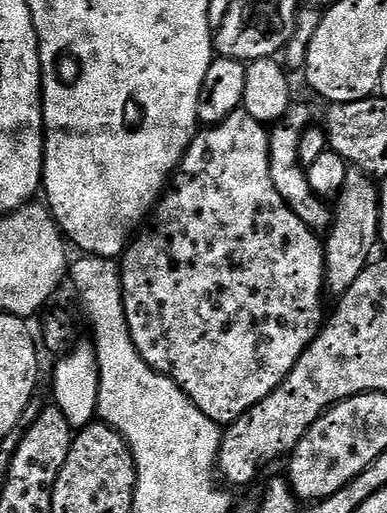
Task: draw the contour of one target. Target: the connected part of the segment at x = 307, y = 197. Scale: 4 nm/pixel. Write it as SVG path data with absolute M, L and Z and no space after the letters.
M296 102L287 111L287 114L270 128L269 134L269 173L273 177L273 189L281 193L281 201L305 221L307 228L316 233L323 233L331 226L333 211L324 200L316 195L315 190L309 185L307 173L299 163L297 145L301 141L303 132L312 126L311 111L305 104Z

